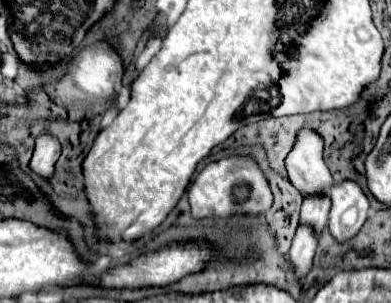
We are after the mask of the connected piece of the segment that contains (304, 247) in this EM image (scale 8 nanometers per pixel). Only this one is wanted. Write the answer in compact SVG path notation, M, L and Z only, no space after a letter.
M298 226L296 236L292 240L292 246L290 246L290 252L288 252L296 278L304 278L312 270L316 244L318 244L318 238L314 236L314 232L310 232L308 228Z

